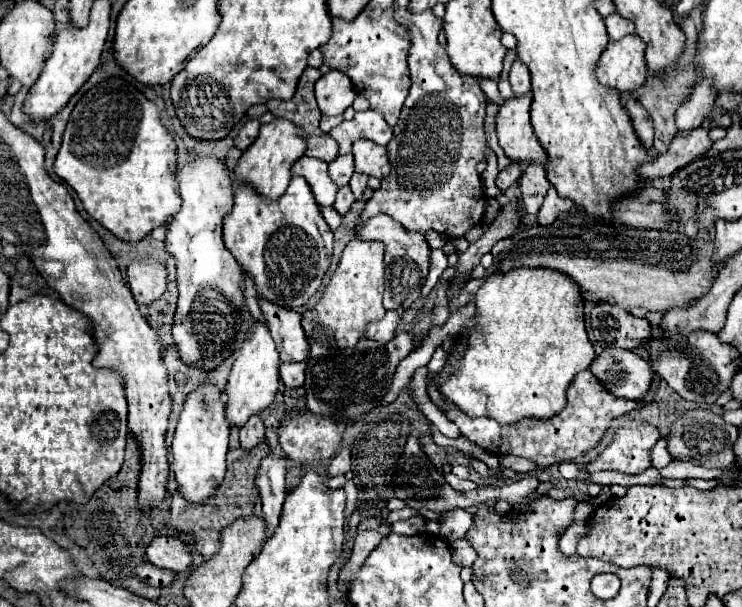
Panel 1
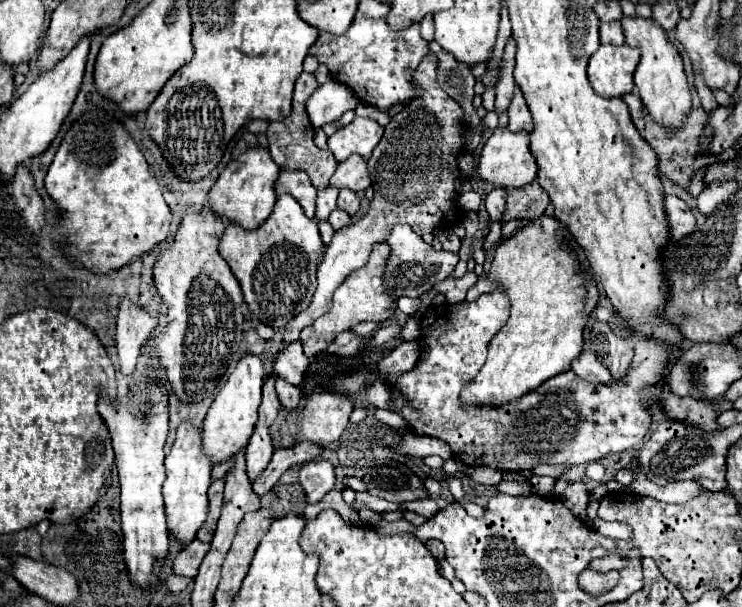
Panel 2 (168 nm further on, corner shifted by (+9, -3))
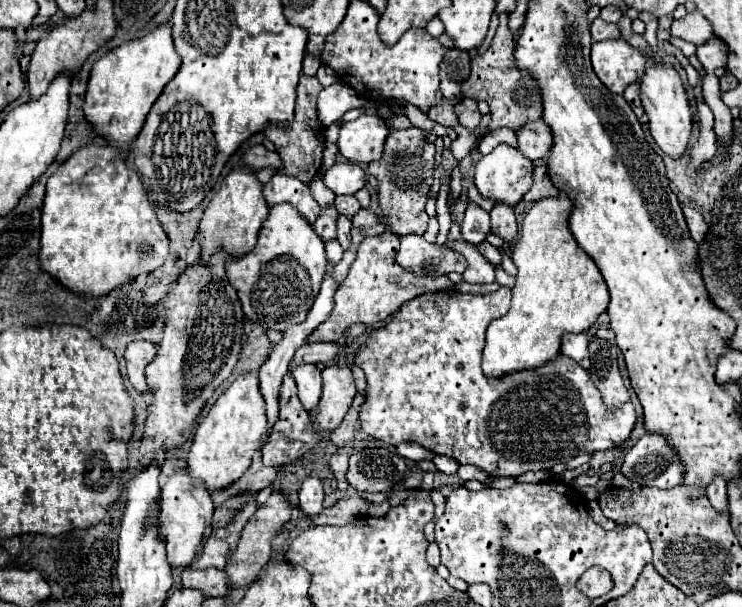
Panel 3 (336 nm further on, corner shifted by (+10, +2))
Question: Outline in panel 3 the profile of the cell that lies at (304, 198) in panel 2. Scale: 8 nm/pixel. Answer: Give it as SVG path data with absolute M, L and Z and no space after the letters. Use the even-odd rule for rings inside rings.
M276 172L272 180L264 186L264 200L270 208L282 202L292 204L298 210L298 214L302 214L302 218L310 224L314 224L320 216L320 206L312 198L308 184L298 182L296 178L290 178L284 172Z

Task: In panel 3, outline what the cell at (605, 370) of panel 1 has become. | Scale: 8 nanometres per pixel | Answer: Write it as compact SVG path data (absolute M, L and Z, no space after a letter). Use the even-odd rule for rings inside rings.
M564 334L562 336L562 346L560 346L562 354L566 354L568 358L572 358L578 366L582 366L584 370L590 368L590 356L588 356L588 334Z

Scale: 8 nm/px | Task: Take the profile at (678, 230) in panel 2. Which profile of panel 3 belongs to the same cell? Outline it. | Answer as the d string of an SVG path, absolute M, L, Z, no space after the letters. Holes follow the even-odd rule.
M684 206L682 210L684 210L684 216L686 216L686 222L688 222L688 228L690 228L690 234L692 234L694 242L698 242L698 244L704 242L708 226L706 226L702 214L698 210L694 210L694 208L688 208L688 206Z

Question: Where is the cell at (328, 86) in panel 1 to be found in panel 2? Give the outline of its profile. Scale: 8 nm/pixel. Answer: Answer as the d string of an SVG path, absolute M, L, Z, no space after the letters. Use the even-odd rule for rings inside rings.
M327 81L319 85L307 99L307 113L313 127L321 127L339 119L345 111L355 109L359 103L357 95L339 81Z

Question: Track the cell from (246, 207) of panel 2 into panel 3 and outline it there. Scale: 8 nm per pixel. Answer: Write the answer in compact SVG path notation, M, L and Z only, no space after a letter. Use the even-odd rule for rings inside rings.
M236 168L234 172L230 172L226 176L222 188L210 200L210 204L202 216L200 228L198 228L202 262L210 262L210 256L216 250L222 250L230 258L242 258L256 246L256 236L268 214L268 206L262 196L262 188L264 186L258 182L256 174L248 168Z

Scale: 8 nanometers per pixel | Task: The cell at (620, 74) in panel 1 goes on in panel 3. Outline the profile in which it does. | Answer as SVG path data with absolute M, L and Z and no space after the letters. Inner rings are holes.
M604 40L592 44L592 66L602 84L614 94L640 80L646 70L646 56L626 40Z

